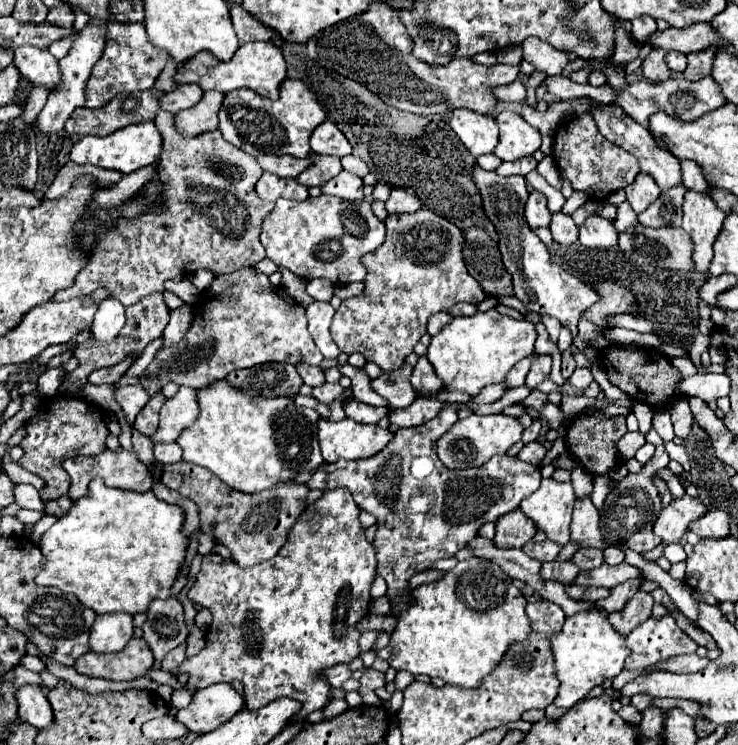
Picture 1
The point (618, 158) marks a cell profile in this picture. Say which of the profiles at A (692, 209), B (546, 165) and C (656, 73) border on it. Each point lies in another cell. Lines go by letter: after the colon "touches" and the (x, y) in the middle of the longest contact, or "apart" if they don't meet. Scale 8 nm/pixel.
A: apart
B: touches (556, 166)
C: apart

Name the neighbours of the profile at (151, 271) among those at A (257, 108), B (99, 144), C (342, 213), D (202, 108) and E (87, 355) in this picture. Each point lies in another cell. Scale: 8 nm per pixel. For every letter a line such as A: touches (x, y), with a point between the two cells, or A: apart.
A: touches (234, 145)
B: touches (161, 140)
C: touches (260, 230)
D: touches (189, 134)
E: touches (144, 295)

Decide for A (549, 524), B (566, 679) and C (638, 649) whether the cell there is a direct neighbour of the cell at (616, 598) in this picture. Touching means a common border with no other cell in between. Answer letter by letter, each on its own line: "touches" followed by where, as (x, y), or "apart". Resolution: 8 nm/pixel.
A: apart
B: touches (601, 610)
C: apart

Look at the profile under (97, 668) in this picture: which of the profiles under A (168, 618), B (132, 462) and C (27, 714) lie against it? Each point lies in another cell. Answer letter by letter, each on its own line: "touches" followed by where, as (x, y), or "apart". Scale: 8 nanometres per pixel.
A: touches (149, 646)
B: apart
C: apart

